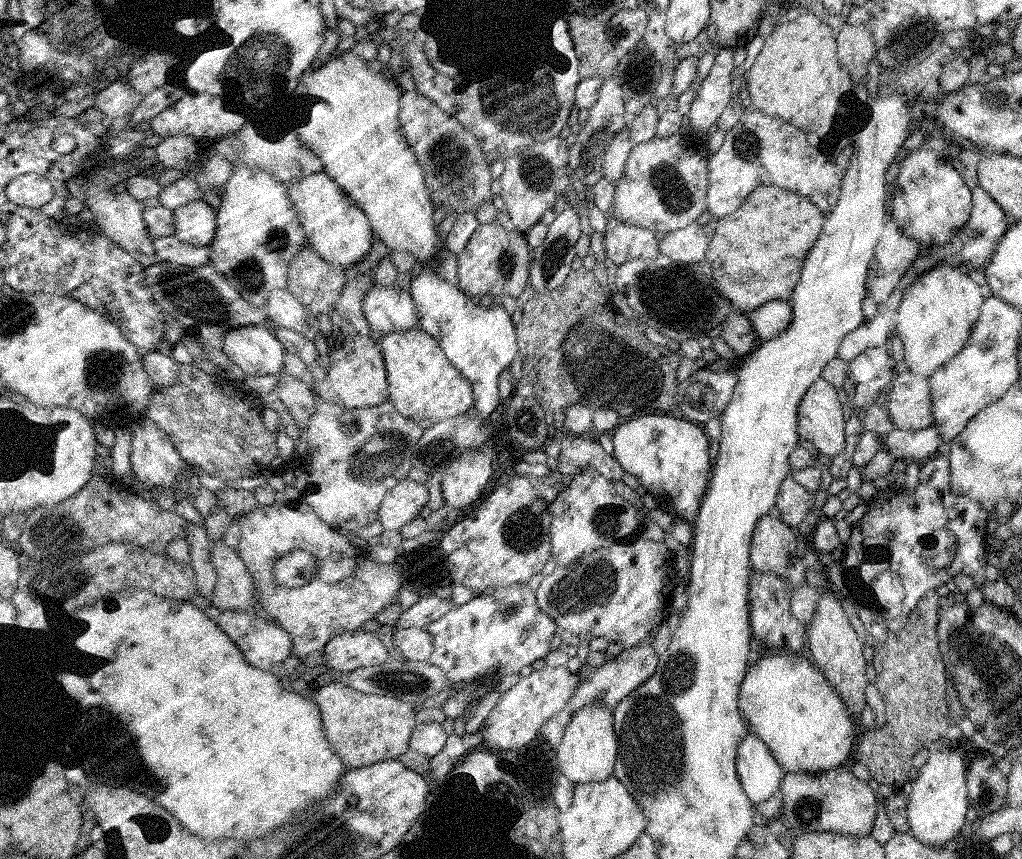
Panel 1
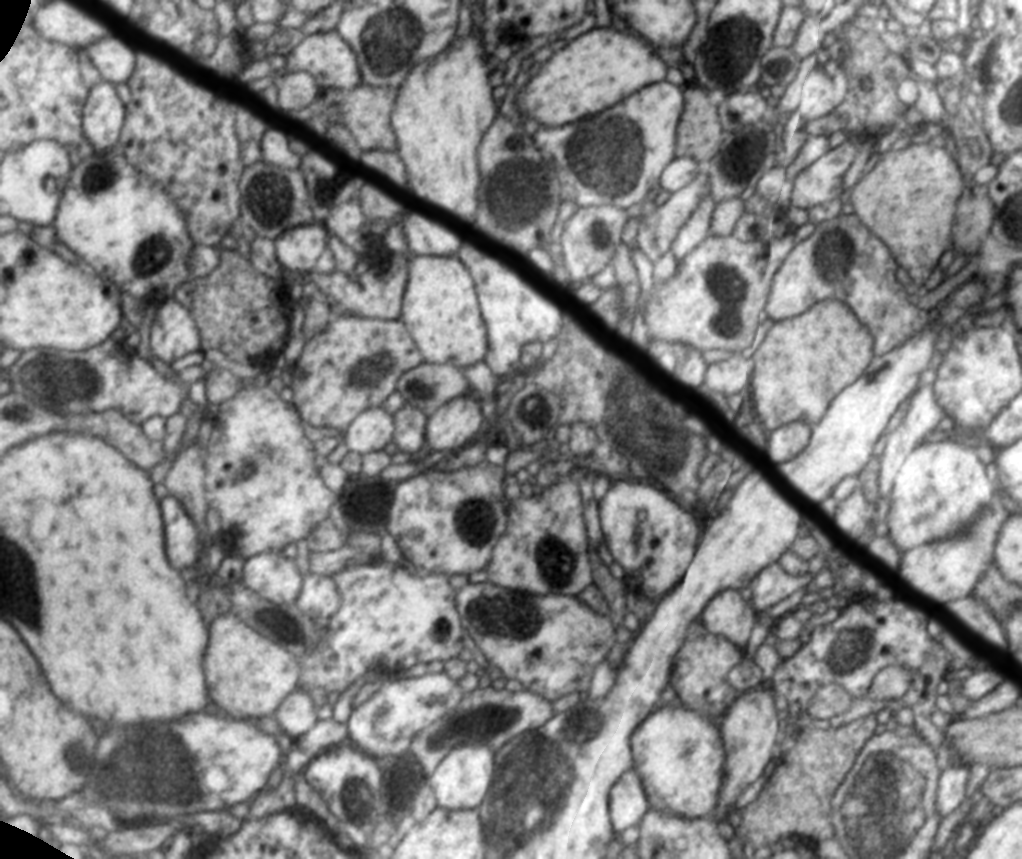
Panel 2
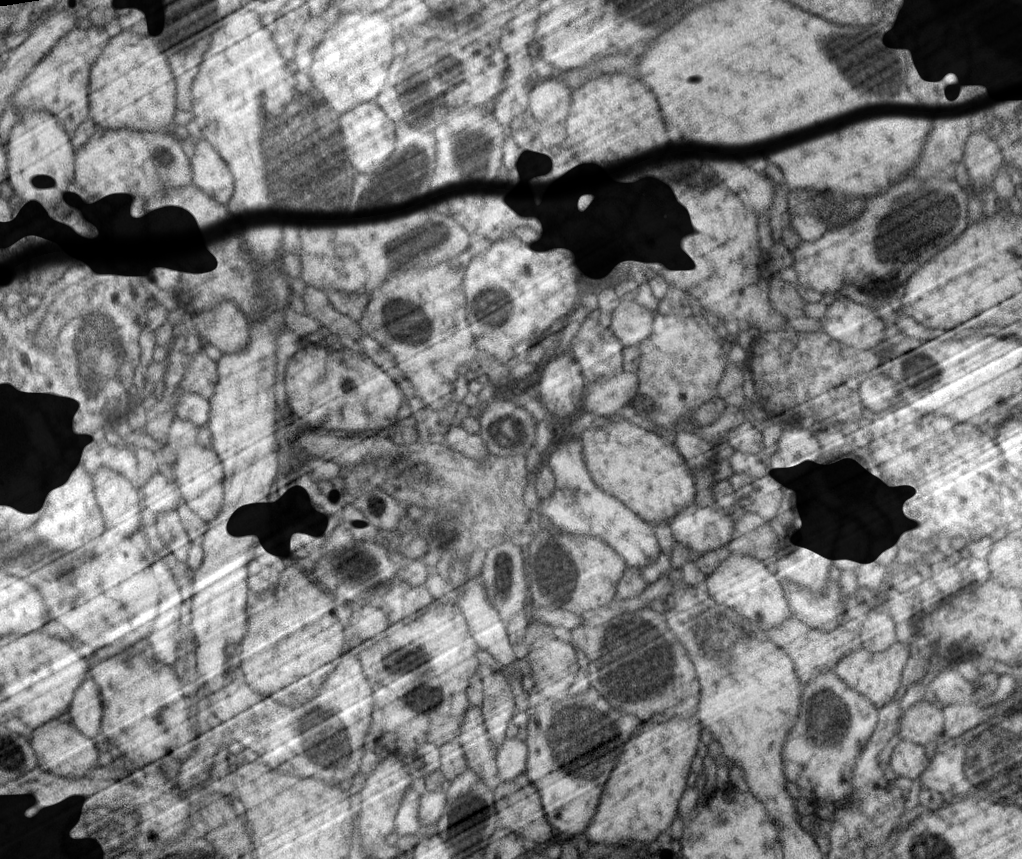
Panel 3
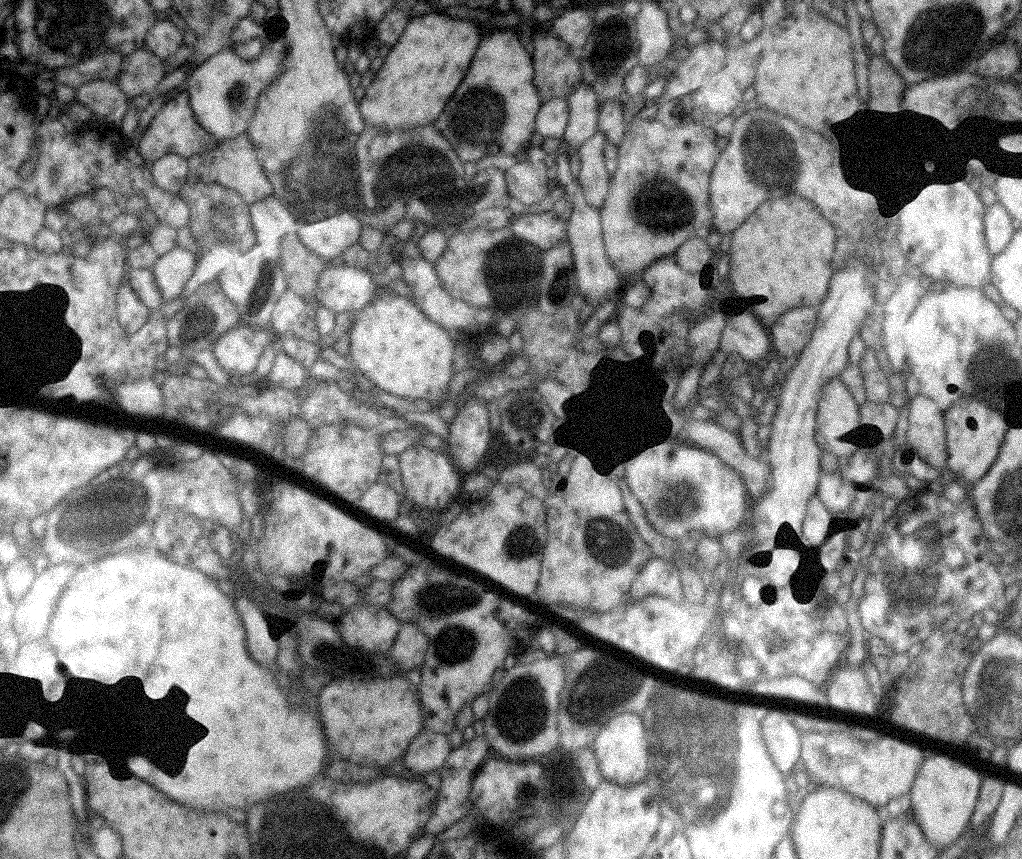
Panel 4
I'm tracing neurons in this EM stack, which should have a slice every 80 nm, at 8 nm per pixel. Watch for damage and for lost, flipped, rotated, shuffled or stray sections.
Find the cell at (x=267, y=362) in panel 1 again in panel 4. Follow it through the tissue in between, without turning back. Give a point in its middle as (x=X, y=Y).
(x=239, y=352)

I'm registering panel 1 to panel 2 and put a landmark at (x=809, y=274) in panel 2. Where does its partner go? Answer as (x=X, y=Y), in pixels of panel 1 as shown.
(x=732, y=173)

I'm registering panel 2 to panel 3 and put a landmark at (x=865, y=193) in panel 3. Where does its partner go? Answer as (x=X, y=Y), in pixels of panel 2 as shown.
(x=91, y=431)

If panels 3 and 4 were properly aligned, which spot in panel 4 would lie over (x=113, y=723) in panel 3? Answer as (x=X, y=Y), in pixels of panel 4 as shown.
(x=974, y=208)

